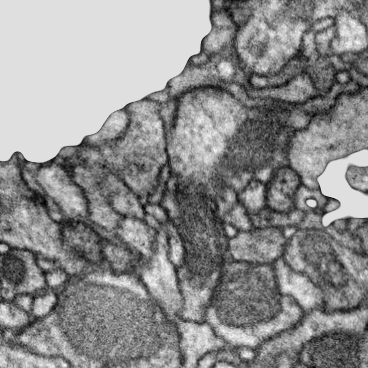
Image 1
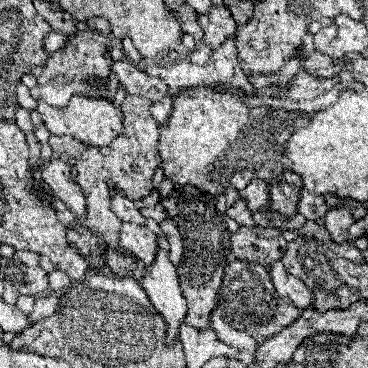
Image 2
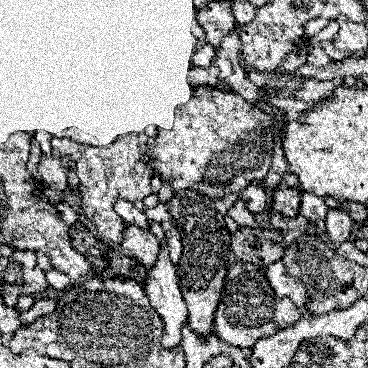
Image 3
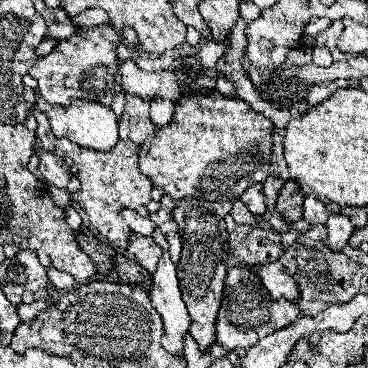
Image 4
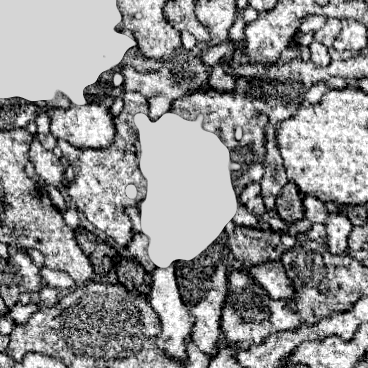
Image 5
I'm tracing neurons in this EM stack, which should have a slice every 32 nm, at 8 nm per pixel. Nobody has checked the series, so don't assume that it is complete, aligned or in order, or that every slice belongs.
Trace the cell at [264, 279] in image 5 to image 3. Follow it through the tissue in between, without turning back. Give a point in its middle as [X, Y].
[282, 285]

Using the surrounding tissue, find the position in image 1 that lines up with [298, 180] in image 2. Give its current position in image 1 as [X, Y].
[296, 178]

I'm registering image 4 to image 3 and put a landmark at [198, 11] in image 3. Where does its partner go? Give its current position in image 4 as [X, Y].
[201, 6]

